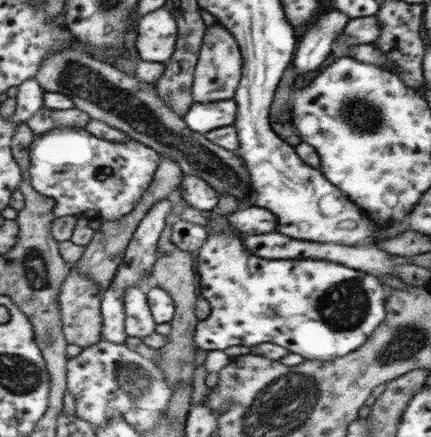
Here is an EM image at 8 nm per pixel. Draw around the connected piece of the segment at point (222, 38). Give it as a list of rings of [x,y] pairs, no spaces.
[[[219,22],[205,30],[193,73],[192,97],[196,103],[229,100],[241,81],[243,57],[233,35]]]

